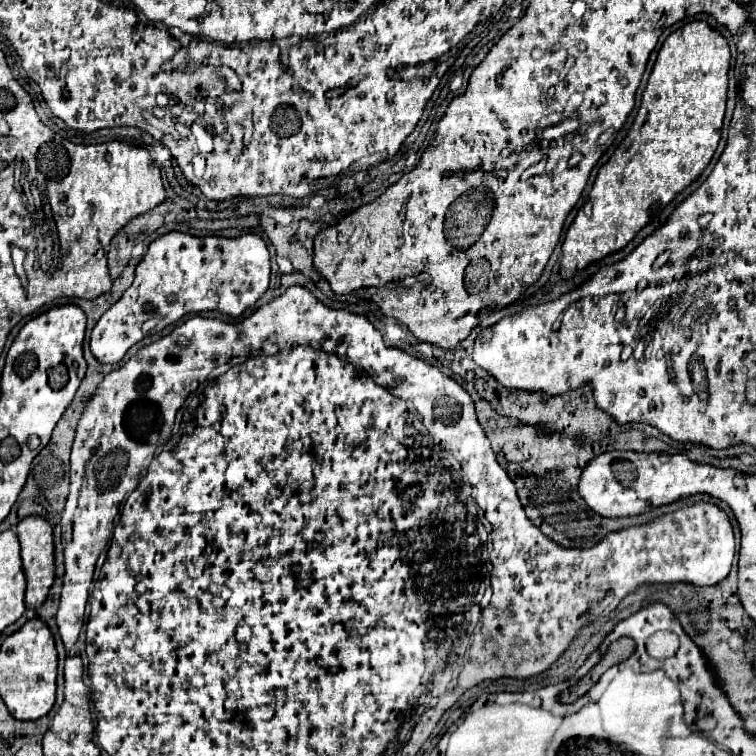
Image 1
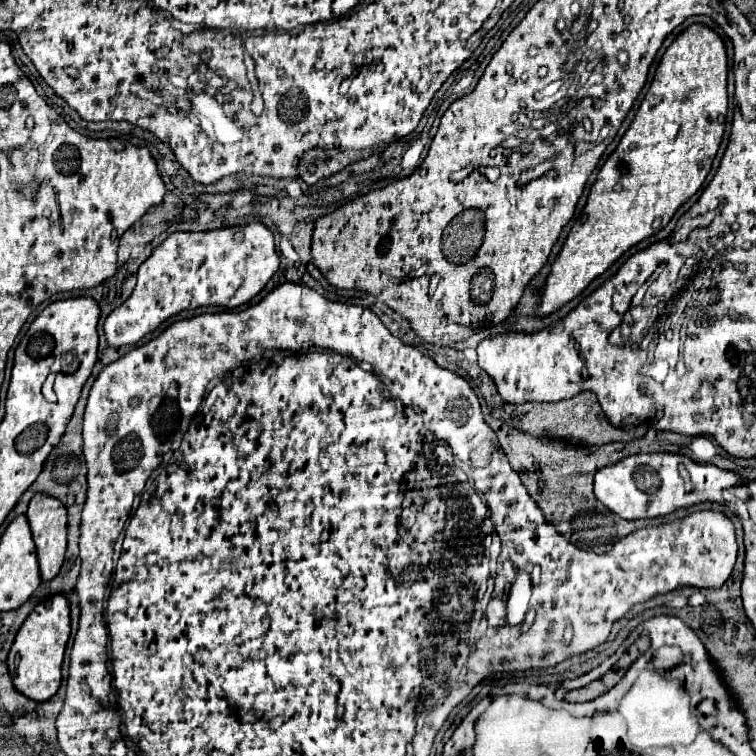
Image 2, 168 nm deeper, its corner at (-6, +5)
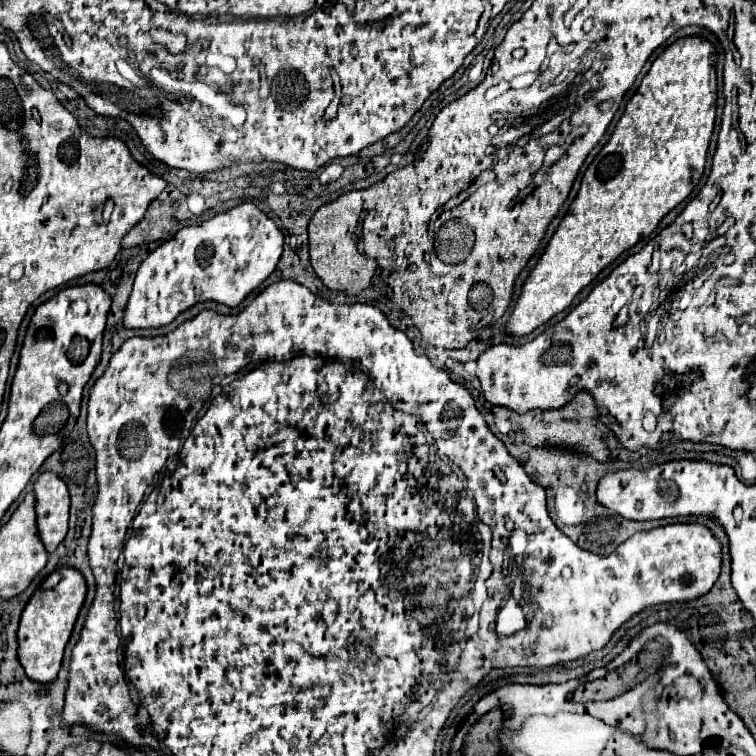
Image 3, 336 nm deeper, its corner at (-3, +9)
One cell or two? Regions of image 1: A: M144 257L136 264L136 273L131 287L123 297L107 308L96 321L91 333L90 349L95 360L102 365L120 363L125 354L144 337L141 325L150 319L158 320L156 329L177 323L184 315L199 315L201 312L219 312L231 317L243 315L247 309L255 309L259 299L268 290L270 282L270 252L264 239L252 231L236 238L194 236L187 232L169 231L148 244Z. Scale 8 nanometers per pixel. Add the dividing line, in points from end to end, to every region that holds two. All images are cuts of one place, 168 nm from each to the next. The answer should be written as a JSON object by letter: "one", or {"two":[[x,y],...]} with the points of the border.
{"A":"one"}

